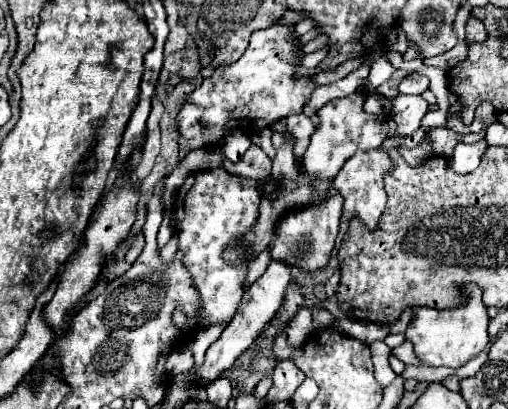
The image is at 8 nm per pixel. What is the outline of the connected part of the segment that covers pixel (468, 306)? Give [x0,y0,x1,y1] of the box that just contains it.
[404,284,488,368]

